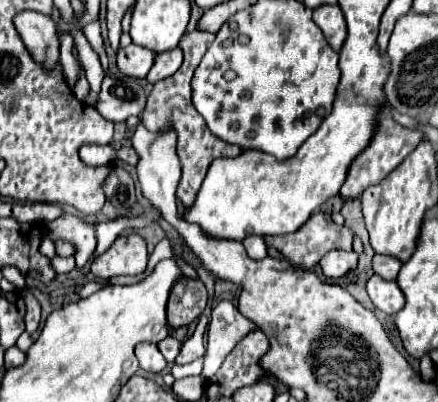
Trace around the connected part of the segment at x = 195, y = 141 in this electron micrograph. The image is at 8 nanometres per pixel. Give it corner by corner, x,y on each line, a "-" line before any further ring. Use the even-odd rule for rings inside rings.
193,30
193,32
185,34
185,38
181,40
181,50
185,54
185,60
183,60
181,68
173,76
169,76
165,80
159,80
153,86
153,90
151,90
149,98
147,98
147,108
143,112
145,128
161,130
163,126
167,126
171,122
173,128
179,134
177,156
181,160
183,176
181,176
181,182
179,182
179,188
177,188
177,198
183,202
183,206
193,204
193,198
195,198
205,174
207,174
207,168
215,158
235,158
235,156
239,156
239,152
243,152
239,146
225,144
217,136
213,136
209,132
203,116
195,110
195,106
191,102
191,78
193,78
193,72
195,72
197,64
201,62
203,54
207,52
207,48
209,48
209,44
213,40
215,40
213,34
205,34
205,32
199,32
199,30

